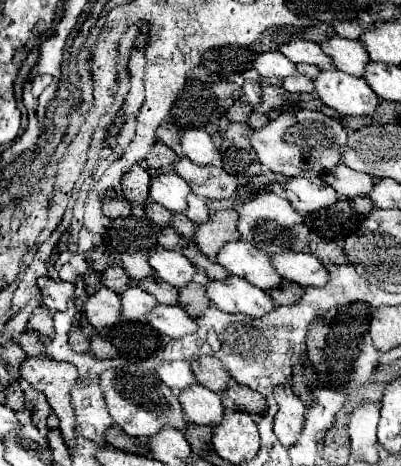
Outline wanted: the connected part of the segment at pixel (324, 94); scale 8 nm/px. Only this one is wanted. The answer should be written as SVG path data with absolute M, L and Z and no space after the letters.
M320 70L314 78L314 88L322 104L334 108L340 114L364 116L372 114L378 106L378 98L364 78L344 74L340 70Z

